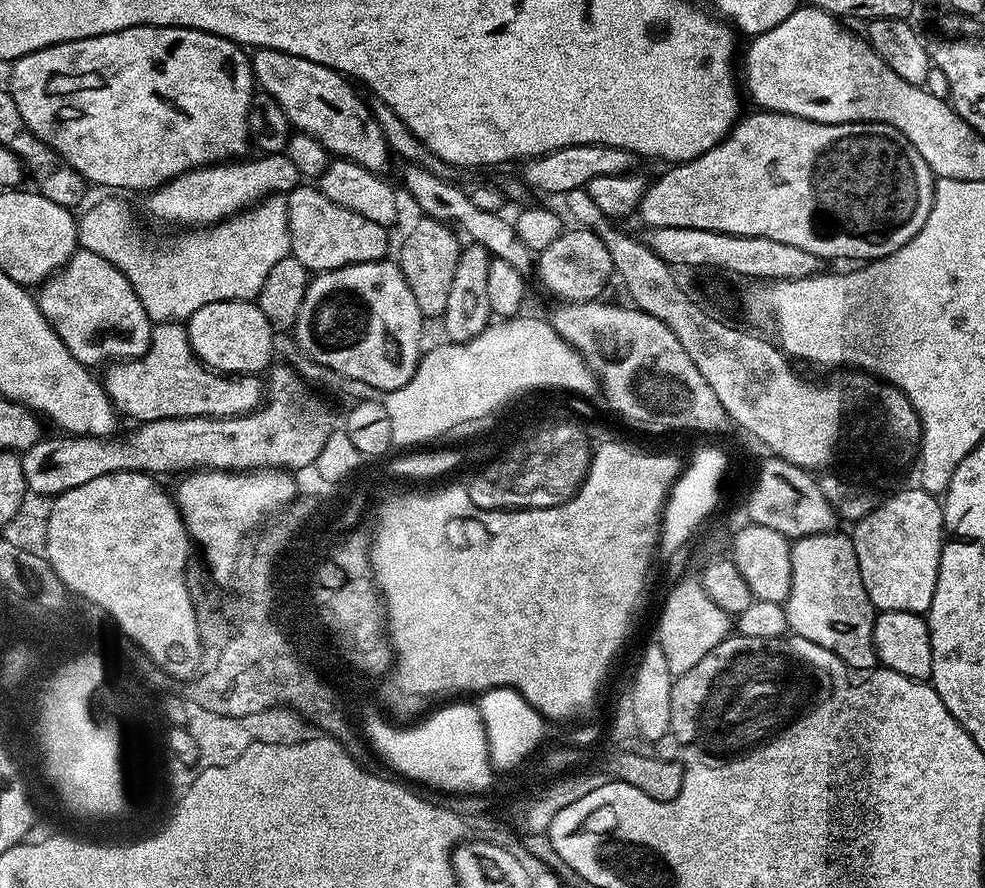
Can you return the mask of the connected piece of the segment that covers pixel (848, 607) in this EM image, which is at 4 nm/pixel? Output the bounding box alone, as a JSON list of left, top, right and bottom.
[783,530,877,670]

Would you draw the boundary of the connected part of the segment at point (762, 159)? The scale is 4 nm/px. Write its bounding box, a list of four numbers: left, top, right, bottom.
[638,110,937,262]

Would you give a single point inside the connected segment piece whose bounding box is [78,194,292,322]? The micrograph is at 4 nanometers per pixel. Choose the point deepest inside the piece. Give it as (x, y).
(228, 261)

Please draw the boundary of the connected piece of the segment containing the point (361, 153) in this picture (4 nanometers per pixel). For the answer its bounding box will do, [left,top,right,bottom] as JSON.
[250,48,390,172]

